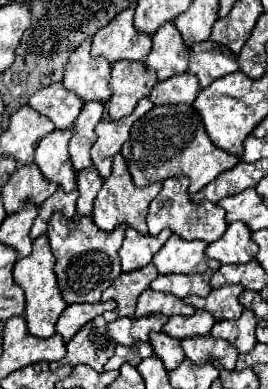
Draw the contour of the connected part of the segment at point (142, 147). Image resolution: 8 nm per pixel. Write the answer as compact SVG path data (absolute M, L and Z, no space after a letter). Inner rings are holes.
M157 105L149 113L145 113L139 121L133 123L129 139L121 149L127 167L133 175L135 185L145 187L155 181L163 181L167 177L187 175L191 179L189 193L197 193L207 183L217 179L223 171L229 171L239 163L237 155L231 155L211 143L205 133L201 115L193 105Z

